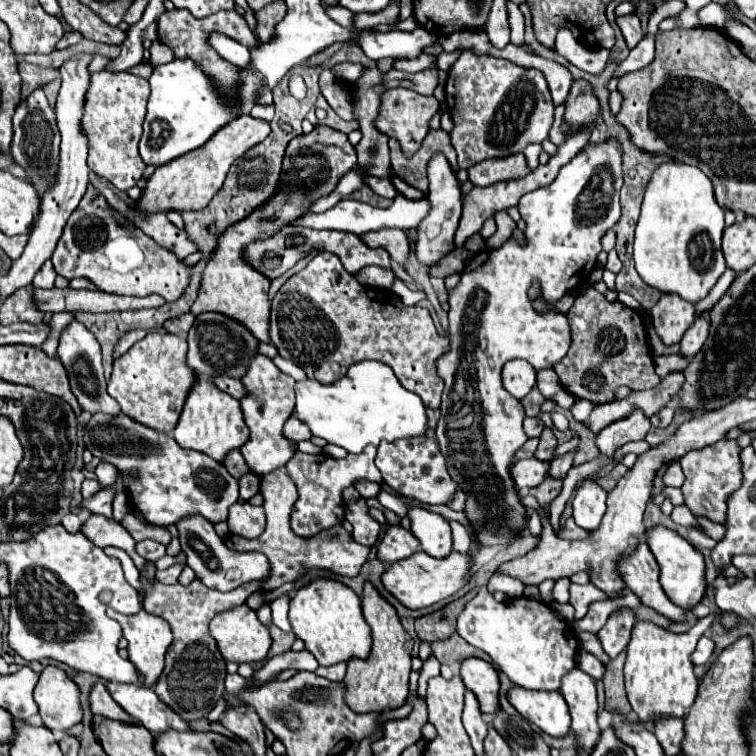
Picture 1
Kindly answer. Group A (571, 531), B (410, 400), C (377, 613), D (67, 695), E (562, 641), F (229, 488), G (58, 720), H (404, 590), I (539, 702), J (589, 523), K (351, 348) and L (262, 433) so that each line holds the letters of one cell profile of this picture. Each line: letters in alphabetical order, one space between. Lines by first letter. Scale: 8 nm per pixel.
A
B
C
D G
E
F
H
I
J
K
L

